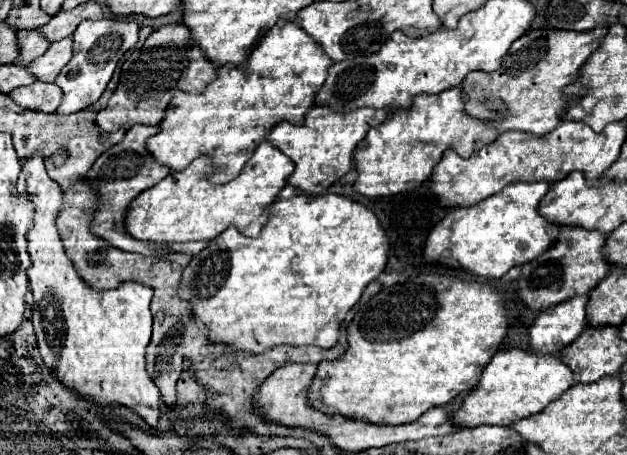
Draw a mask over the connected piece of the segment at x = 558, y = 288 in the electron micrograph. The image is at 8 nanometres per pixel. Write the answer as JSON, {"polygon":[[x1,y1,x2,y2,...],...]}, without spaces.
{"polygon":[[562,226,556,242,544,254,540,254,540,258,534,258,532,262,522,266,522,272,518,276,518,296,520,296,520,300,530,310,546,310,546,308,552,308,560,302,566,302,568,298,574,298,574,296,580,296,580,294,590,294,594,290,594,286,598,282,602,282,606,278,608,270,610,270,610,264,604,260,604,252,602,252,604,242,606,242,606,238,598,230,588,232,584,228]]}

